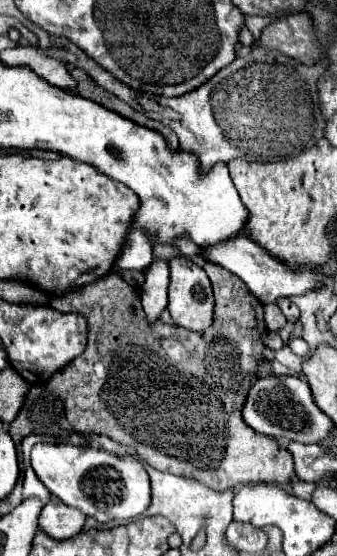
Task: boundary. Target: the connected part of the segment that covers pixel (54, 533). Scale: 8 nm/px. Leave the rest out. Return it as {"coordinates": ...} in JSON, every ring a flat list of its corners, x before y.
{"coordinates":[[48,502,42,508,38,528,54,540,68,540,82,532,86,516,62,502]]}

